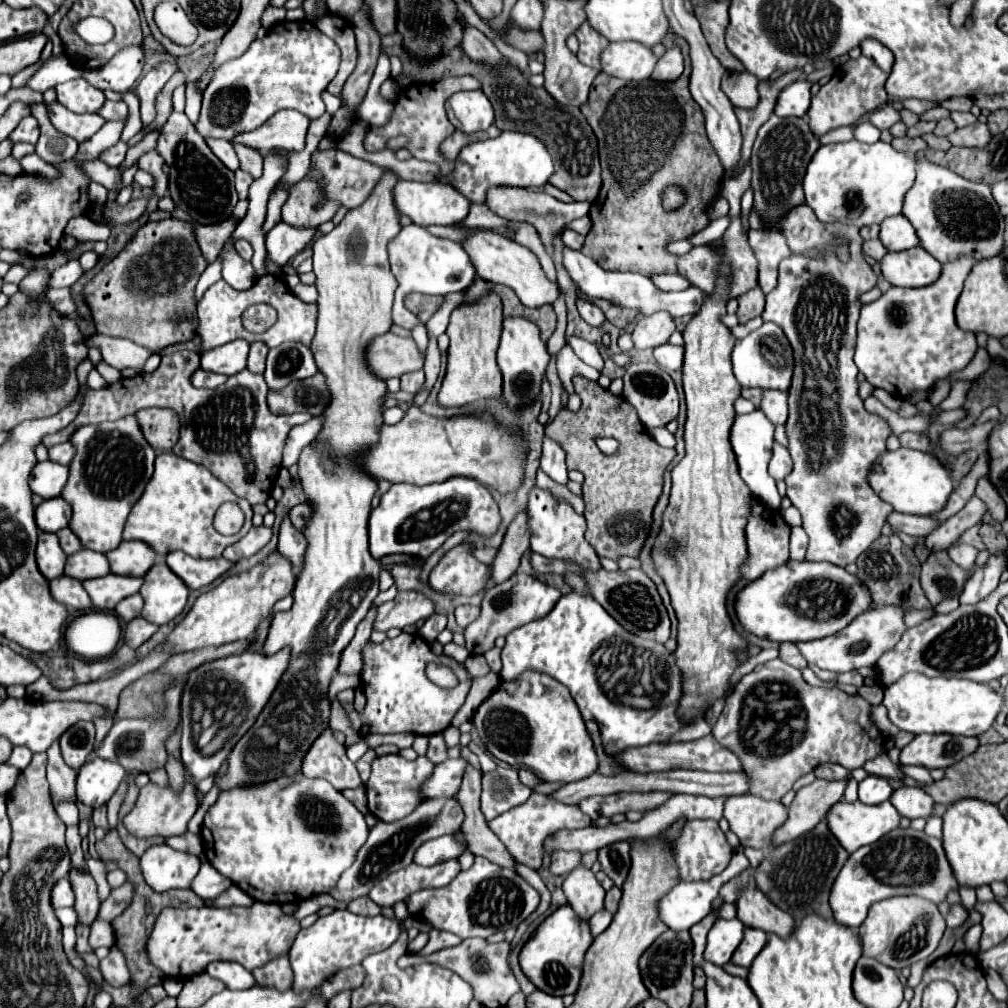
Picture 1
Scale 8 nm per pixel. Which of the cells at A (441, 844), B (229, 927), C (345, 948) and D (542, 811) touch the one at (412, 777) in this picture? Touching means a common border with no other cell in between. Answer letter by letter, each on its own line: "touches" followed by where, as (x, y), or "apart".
A: apart
B: apart
C: apart
D: apart

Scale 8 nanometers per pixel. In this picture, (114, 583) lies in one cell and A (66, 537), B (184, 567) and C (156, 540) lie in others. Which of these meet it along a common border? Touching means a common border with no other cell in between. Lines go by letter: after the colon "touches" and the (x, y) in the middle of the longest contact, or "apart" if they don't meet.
A: apart
B: apart
C: apart

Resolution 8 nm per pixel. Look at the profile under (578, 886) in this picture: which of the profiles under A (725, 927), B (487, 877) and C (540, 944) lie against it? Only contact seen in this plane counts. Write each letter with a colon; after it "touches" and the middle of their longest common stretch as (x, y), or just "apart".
A: apart
B: apart
C: touches (576, 913)

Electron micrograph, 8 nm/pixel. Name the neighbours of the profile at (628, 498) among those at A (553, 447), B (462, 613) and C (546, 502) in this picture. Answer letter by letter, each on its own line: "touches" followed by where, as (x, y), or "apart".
A: touches (561, 446)
B: apart
C: touches (586, 539)

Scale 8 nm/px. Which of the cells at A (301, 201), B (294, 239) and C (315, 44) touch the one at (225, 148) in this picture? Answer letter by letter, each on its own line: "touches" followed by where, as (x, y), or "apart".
A: apart
B: apart
C: touches (216, 137)

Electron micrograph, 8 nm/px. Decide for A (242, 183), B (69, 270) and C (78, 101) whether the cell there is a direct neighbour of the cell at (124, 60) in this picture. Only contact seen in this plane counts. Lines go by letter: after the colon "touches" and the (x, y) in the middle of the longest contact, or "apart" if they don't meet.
A: apart
B: apart
C: touches (91, 85)

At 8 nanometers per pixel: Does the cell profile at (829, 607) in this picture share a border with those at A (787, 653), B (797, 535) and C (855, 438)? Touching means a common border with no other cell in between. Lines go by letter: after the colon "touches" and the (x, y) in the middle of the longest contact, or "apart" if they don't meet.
A: touches (788, 641)
B: touches (796, 560)
C: touches (826, 561)

